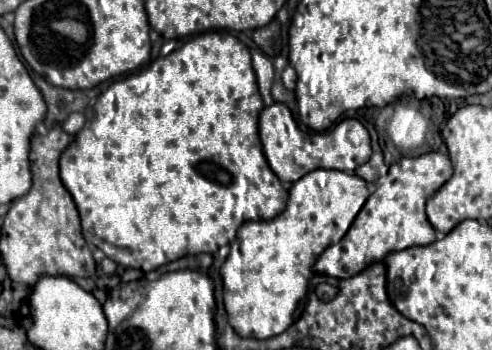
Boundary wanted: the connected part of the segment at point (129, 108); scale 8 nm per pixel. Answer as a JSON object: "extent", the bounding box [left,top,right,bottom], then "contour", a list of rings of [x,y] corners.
{"extent":[59,30,287,272],"contour":[[[225,30],[203,32],[199,36],[193,36],[181,48],[173,50],[169,56],[161,56],[161,58],[153,60],[149,66],[145,66],[143,70],[129,74],[127,78],[123,78],[119,82],[113,82],[97,98],[95,106],[91,108],[89,120],[85,122],[81,132],[75,136],[75,142],[61,154],[61,160],[59,160],[61,182],[67,188],[67,192],[71,194],[71,198],[79,210],[83,238],[89,244],[95,244],[99,250],[103,250],[105,256],[111,258],[113,262],[149,272],[149,270],[155,270],[167,262],[187,256],[187,254],[203,254],[203,252],[213,254],[213,252],[217,252],[217,248],[221,248],[233,240],[235,230],[243,222],[271,220],[277,214],[281,214],[285,210],[287,192],[283,190],[279,178],[269,168],[261,142],[259,142],[257,120],[259,120],[261,110],[263,110],[263,100],[261,100],[259,88],[257,88],[257,78],[255,78],[255,72],[251,66],[249,50],[235,36],[231,36]]]}

